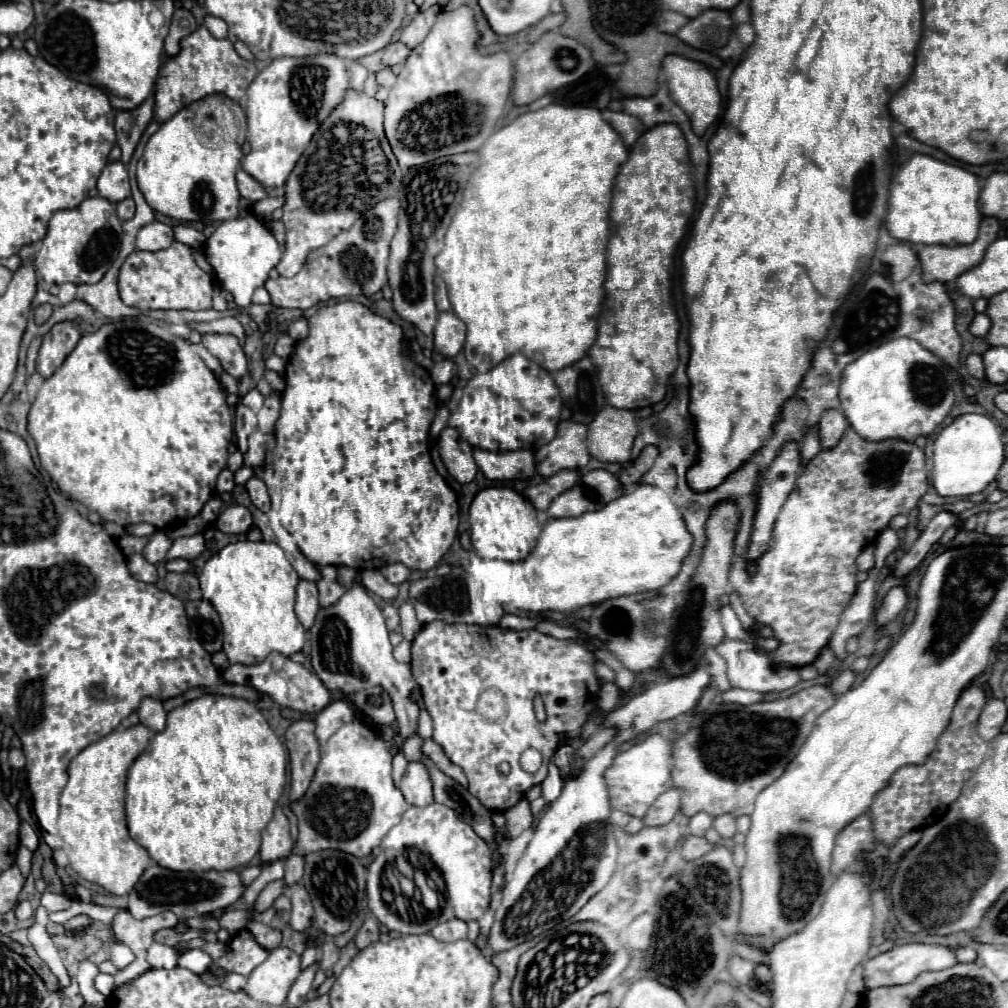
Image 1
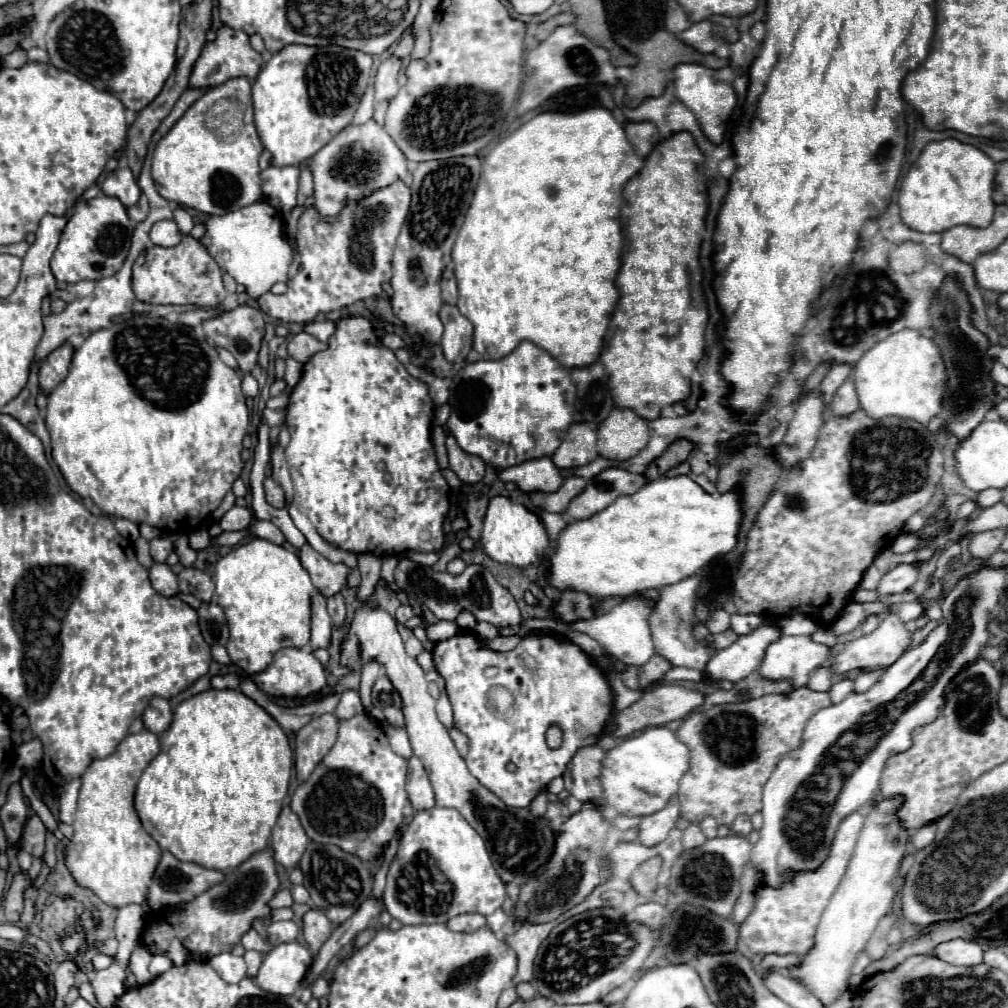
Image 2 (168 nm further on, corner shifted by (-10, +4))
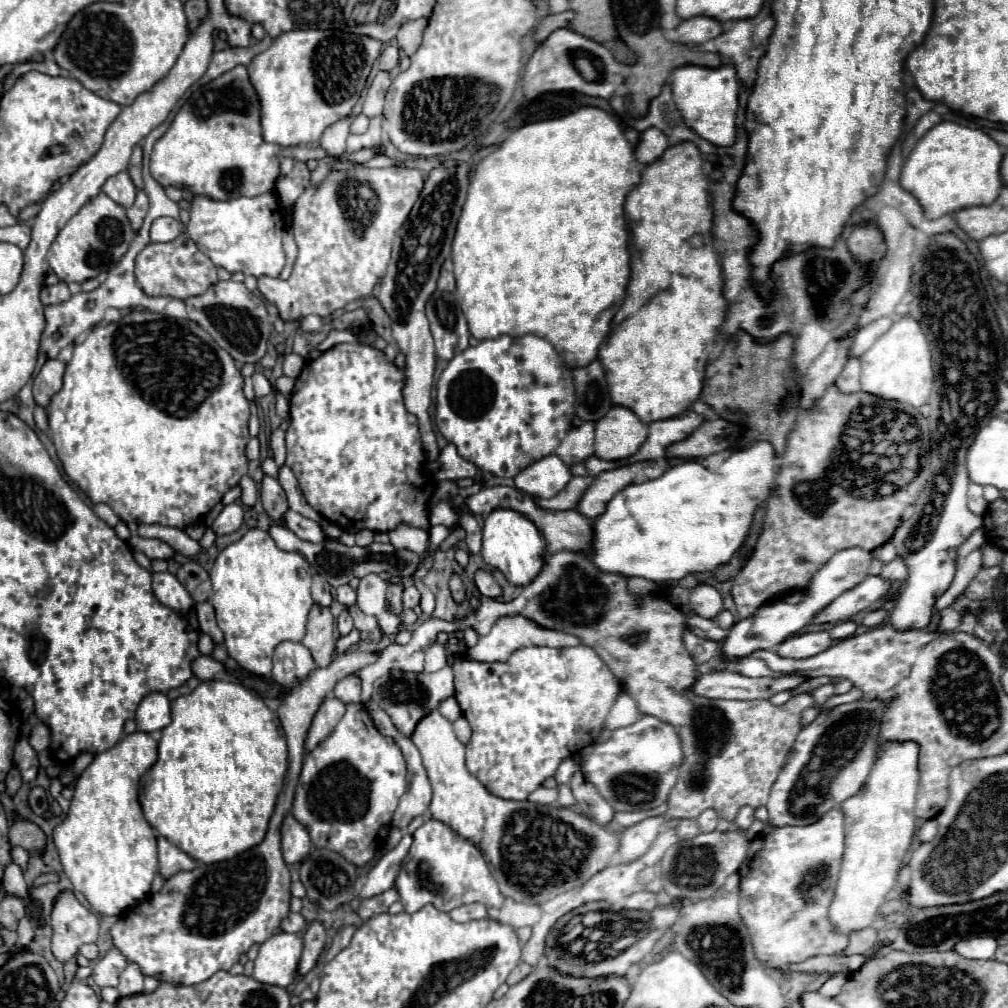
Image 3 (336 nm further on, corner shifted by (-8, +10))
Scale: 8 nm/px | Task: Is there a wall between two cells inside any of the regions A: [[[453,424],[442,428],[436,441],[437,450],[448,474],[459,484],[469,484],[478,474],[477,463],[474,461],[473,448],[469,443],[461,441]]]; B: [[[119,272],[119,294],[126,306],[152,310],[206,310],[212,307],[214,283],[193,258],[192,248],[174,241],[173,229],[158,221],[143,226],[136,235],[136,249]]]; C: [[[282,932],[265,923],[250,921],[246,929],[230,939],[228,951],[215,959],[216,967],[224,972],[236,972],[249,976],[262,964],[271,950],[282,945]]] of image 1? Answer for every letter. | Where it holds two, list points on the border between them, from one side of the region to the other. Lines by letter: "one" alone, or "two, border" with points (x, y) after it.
A: one
B: two, border (173, 240), (164, 249), (155, 251), (136, 249)
C: two, border (246, 928), (253, 939), (269, 951)

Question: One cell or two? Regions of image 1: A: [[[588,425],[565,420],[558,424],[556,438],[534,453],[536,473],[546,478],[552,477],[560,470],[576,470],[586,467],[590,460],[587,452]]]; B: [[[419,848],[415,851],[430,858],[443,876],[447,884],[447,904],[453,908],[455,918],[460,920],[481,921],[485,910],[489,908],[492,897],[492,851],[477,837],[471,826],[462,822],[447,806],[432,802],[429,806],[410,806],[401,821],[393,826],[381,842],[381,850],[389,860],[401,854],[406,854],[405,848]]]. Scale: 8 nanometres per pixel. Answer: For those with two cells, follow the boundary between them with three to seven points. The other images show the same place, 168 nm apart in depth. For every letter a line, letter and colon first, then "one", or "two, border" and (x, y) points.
A: one
B: one

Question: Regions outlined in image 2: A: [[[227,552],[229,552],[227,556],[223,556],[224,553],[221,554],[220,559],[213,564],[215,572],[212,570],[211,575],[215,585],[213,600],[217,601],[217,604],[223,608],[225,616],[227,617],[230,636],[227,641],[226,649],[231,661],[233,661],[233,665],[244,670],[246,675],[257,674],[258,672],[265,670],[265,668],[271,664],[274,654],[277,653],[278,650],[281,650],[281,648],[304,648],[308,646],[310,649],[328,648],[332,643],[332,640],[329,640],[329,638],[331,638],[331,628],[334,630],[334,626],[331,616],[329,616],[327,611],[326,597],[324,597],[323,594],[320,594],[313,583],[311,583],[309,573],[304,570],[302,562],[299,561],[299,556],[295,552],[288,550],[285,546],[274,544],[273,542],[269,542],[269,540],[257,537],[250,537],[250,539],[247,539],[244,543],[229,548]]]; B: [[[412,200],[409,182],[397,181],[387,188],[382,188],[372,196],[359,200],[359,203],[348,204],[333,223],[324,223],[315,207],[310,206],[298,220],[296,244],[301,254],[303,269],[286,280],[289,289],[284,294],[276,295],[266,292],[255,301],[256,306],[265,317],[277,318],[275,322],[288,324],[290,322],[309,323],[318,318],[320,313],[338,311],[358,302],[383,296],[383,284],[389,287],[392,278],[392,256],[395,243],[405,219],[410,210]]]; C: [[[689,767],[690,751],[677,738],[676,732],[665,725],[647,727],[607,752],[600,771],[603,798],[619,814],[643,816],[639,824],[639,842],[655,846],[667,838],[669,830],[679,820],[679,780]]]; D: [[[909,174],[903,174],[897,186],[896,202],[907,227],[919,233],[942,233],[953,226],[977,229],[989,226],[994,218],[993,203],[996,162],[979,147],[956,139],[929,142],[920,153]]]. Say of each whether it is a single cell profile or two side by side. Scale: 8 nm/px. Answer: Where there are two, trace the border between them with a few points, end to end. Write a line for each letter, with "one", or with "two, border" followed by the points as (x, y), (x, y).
A: two, border (316, 590), (310, 598), (309, 645)
B: one
C: two, border (677, 795), (675, 794), (660, 809), (643, 816)
D: one

